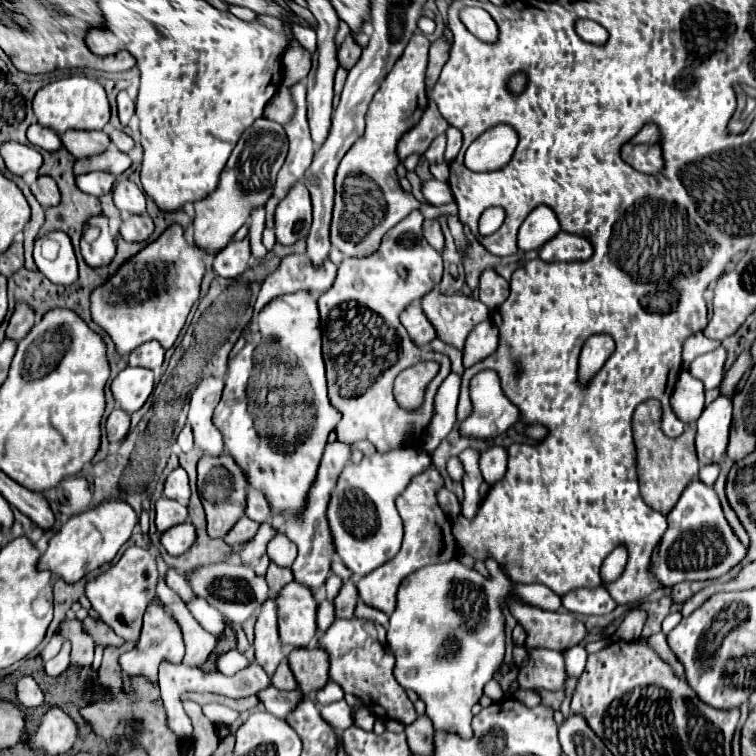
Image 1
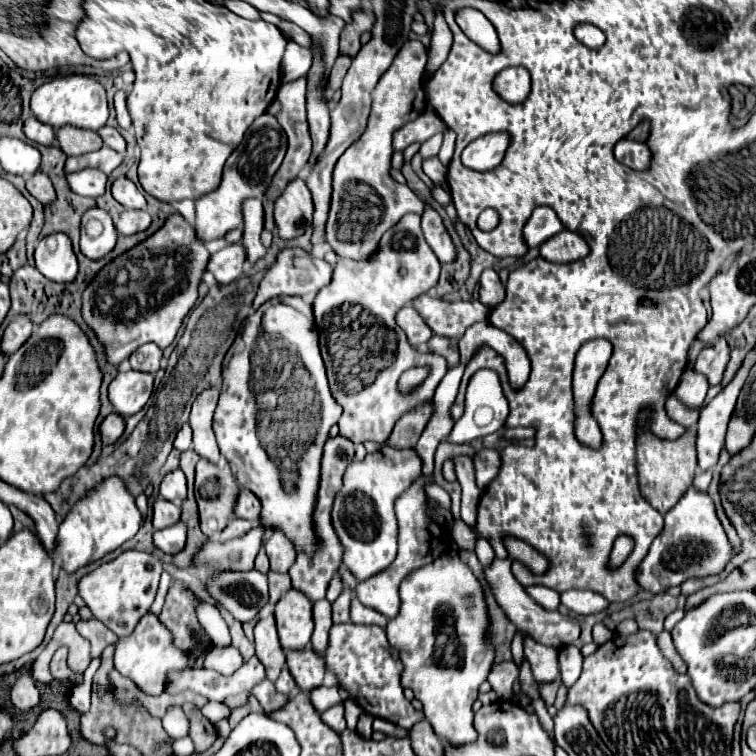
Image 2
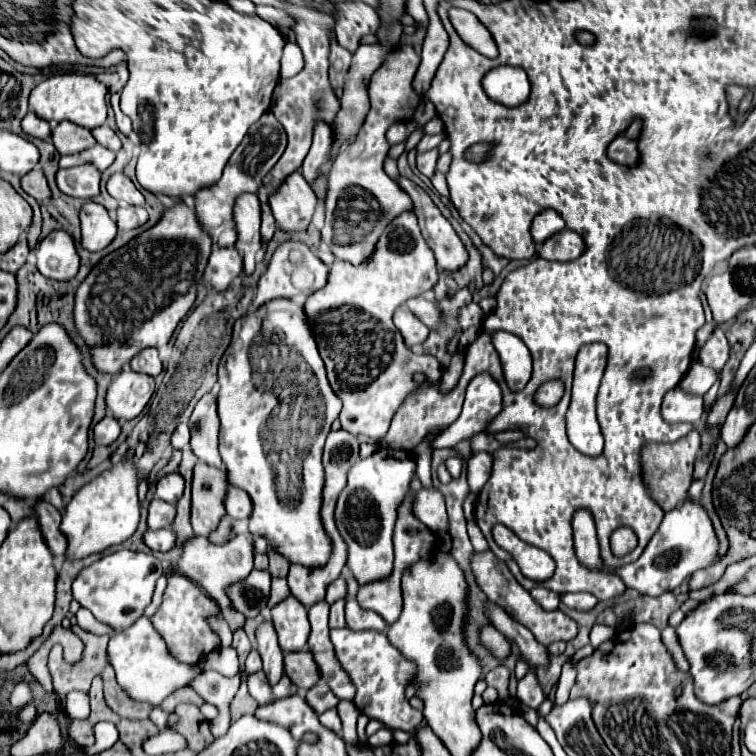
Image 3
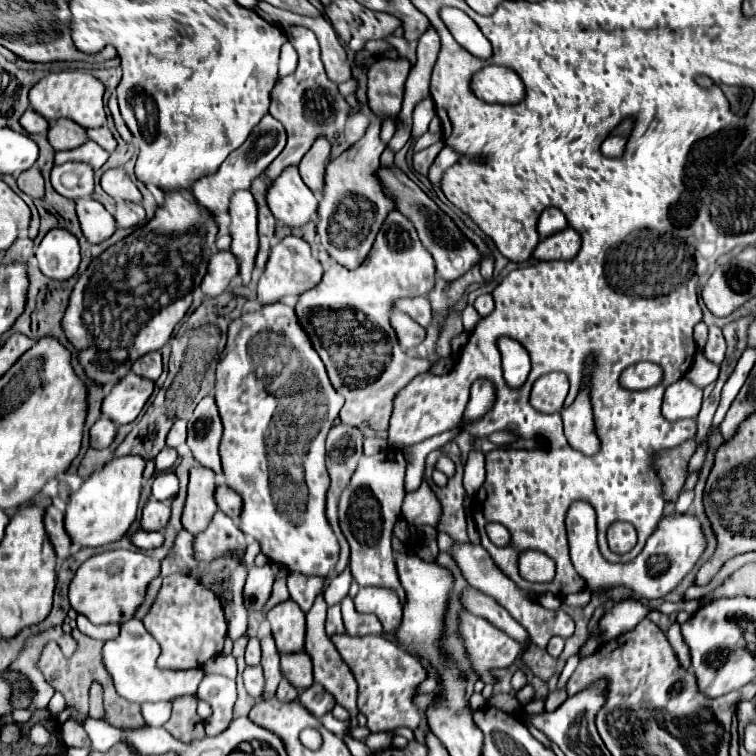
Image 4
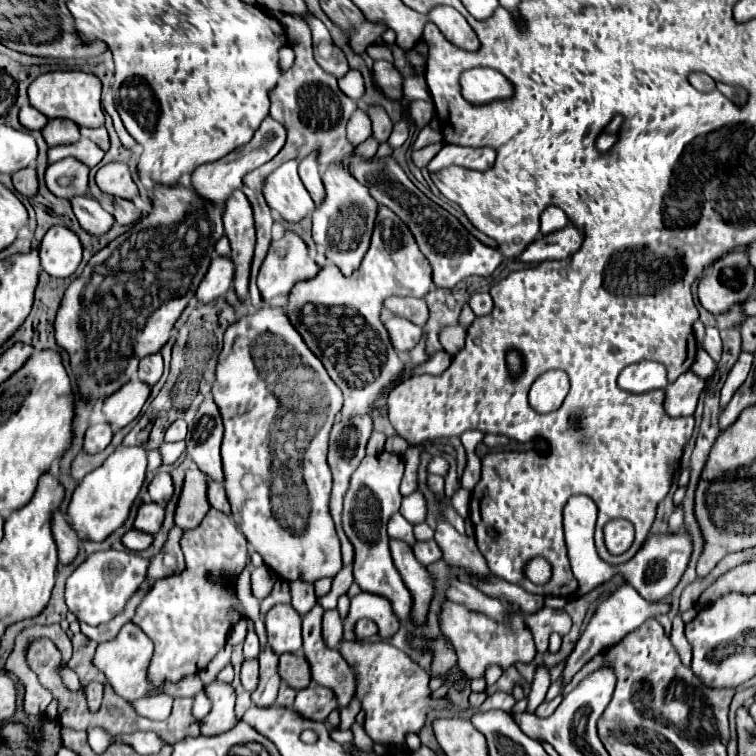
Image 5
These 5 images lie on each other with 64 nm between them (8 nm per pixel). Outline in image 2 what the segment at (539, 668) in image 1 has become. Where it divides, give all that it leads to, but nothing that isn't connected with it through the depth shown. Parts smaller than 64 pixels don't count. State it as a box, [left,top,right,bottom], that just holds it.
[524,634,558,682]

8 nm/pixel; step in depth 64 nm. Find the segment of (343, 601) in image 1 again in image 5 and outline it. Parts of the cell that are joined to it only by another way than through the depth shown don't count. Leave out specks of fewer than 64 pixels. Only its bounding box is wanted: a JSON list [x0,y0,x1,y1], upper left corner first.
[322,610,342,648]

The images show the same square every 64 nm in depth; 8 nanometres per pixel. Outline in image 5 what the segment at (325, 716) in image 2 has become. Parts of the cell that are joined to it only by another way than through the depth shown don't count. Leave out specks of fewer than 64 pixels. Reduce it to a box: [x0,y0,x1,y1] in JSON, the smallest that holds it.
[340,696,361,730]

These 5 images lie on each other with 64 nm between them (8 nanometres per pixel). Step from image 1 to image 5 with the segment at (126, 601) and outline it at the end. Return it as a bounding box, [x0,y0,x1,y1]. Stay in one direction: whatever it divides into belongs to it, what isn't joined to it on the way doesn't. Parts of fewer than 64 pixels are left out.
[64,550,148,626]

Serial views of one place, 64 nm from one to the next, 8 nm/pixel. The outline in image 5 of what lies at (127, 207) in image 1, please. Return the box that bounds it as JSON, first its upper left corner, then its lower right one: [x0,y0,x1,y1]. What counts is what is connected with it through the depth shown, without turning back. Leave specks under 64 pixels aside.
[96,162,138,198]

